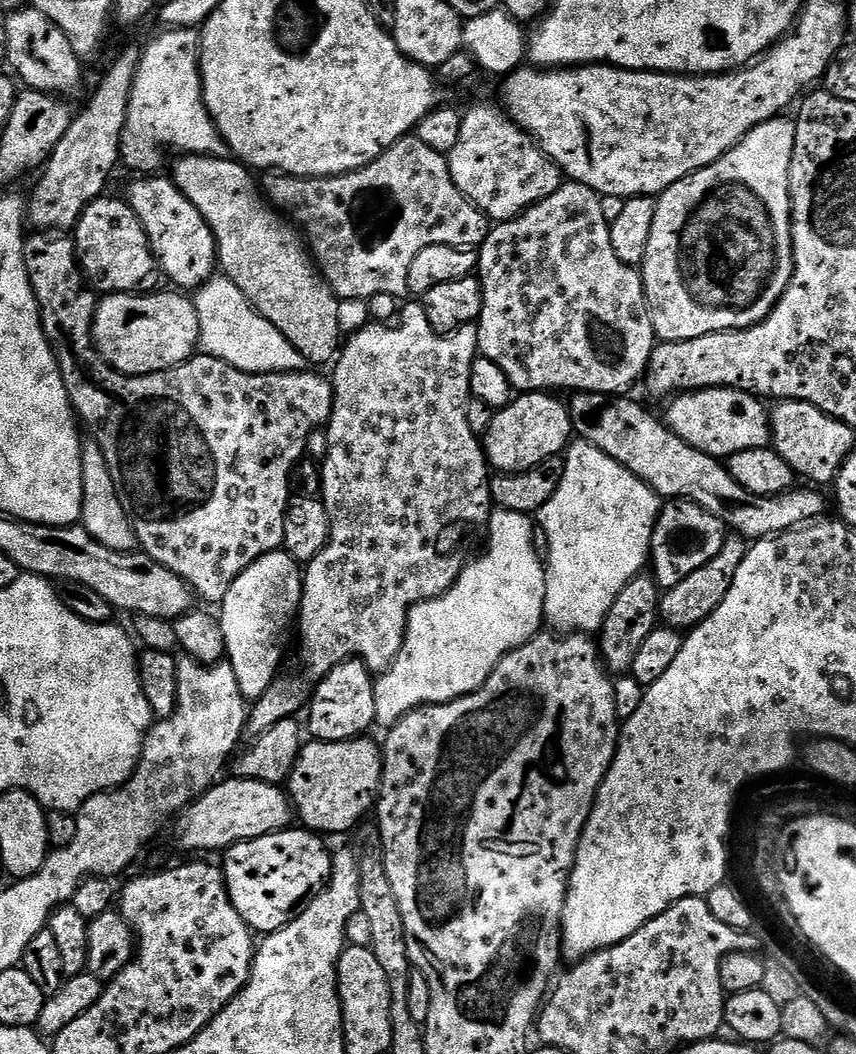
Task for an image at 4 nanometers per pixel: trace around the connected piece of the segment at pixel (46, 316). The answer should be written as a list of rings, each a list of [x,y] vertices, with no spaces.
[[[32,234],[24,242],[24,261],[26,274],[30,278],[30,286],[34,290],[34,298],[40,304],[40,321],[44,327],[46,338],[58,349],[60,373],[68,391],[75,415],[82,421],[83,427],[89,428],[91,439],[102,450],[106,466],[110,468],[110,478],[114,478],[114,490],[118,494],[118,502],[122,502],[122,510],[126,510],[126,518],[136,535],[136,543],[143,555],[154,562],[166,566],[175,576],[184,580],[197,597],[209,600],[212,606],[219,605],[226,598],[230,586],[253,564],[262,554],[277,551],[284,542],[284,515],[290,503],[288,479],[292,476],[292,467],[300,460],[300,455],[308,452],[308,437],[313,431],[327,425],[332,413],[332,381],[327,375],[319,376],[319,371],[303,372],[271,372],[270,374],[250,374],[230,366],[213,356],[193,354],[189,360],[173,368],[161,372],[151,372],[145,376],[128,376],[124,372],[109,366],[103,356],[96,351],[92,338],[92,324],[96,320],[98,296],[86,283],[86,277],[76,258],[75,243],[64,234]]]

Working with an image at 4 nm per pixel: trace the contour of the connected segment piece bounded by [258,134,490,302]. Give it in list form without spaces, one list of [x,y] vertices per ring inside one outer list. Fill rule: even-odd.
[[[415,134],[403,136],[377,160],[357,172],[309,178],[285,176],[282,172],[268,170],[259,177],[258,183],[268,203],[302,233],[321,276],[341,302],[371,302],[378,294],[407,297],[410,262],[414,262],[422,250],[430,246],[476,250],[488,237],[490,221],[475,204],[465,198],[462,190],[458,190],[448,169],[447,155],[430,150],[430,146],[426,146],[426,142],[422,142]]]

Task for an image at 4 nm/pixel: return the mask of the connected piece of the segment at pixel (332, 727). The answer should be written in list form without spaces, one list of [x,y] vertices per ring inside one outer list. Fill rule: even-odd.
[[[347,660],[338,665],[330,674],[324,677],[315,685],[316,693],[311,693],[310,703],[307,705],[308,724],[306,720],[306,732],[313,741],[329,744],[330,742],[342,742],[343,740],[355,740],[363,737],[368,727],[376,724],[376,707],[374,706],[374,687],[373,673],[368,671],[367,666],[361,660]]]

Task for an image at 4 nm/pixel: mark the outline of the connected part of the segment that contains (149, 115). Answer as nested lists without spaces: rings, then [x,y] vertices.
[[[191,28],[164,30],[161,36],[156,36],[148,45],[143,45],[140,65],[130,94],[128,121],[120,139],[123,167],[133,168],[136,174],[155,173],[159,169],[156,167],[164,160],[160,153],[163,148],[173,148],[176,154],[189,156],[224,156],[226,152],[225,142],[204,105],[200,81],[200,34]]]

